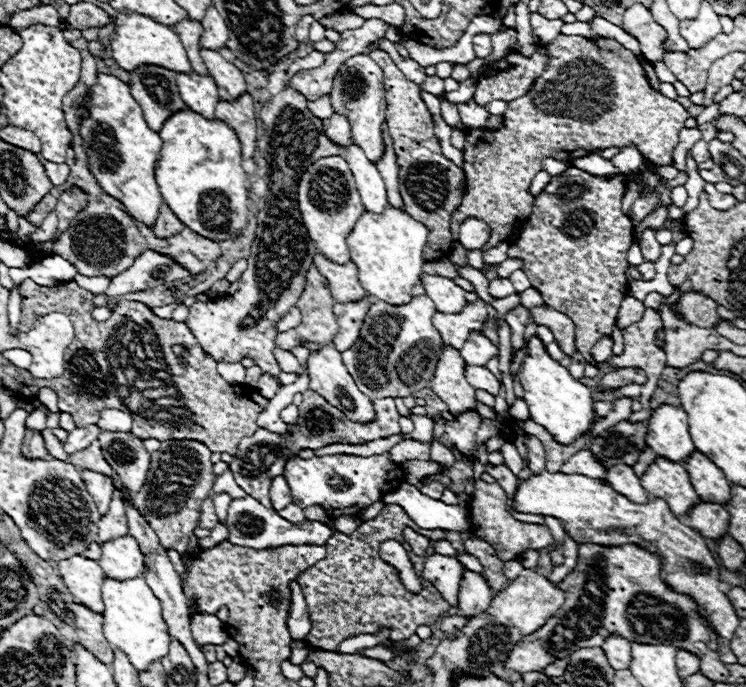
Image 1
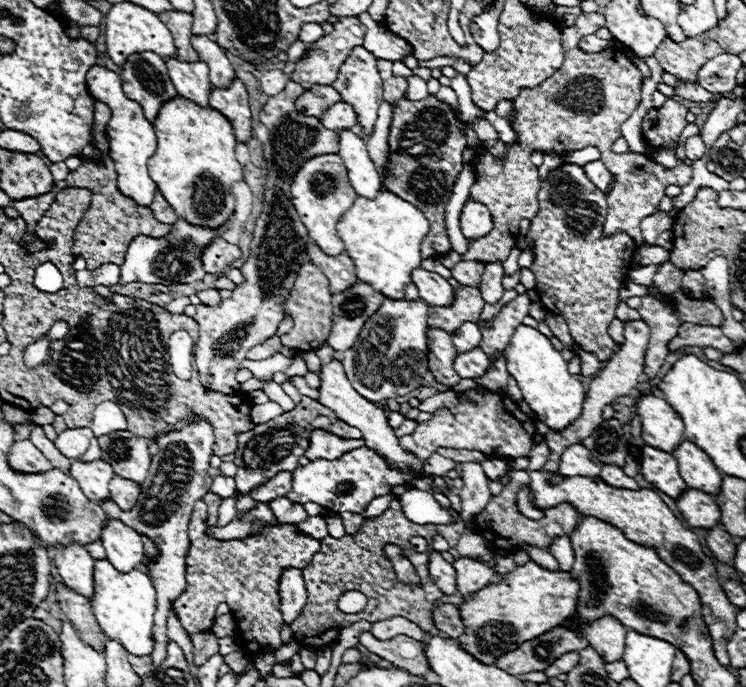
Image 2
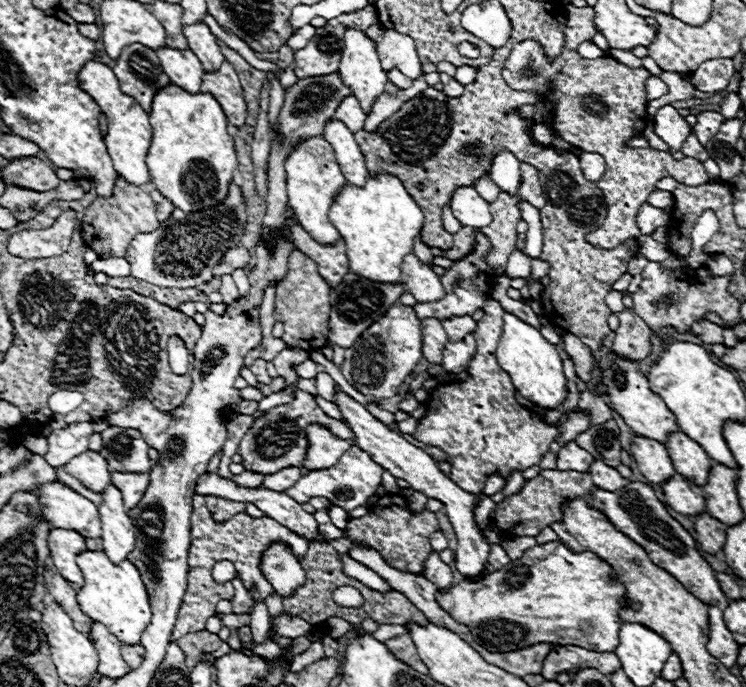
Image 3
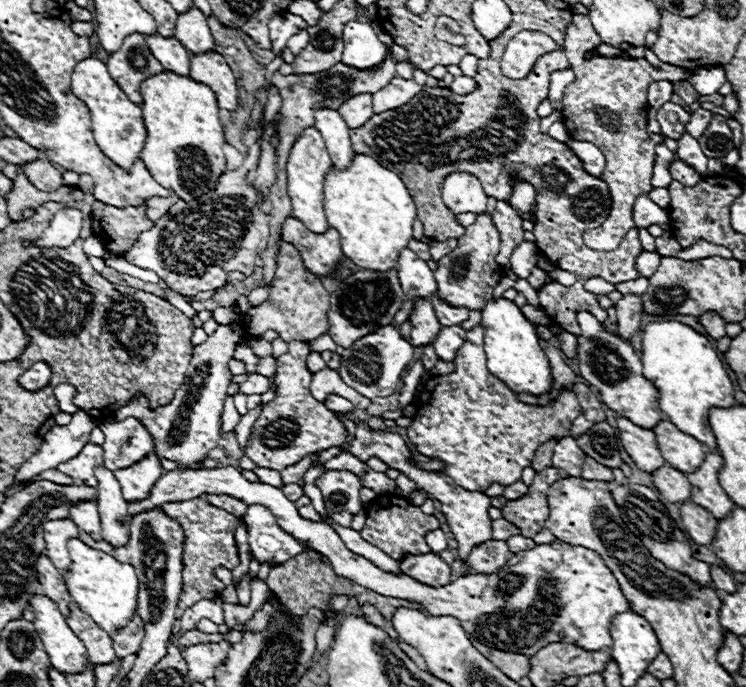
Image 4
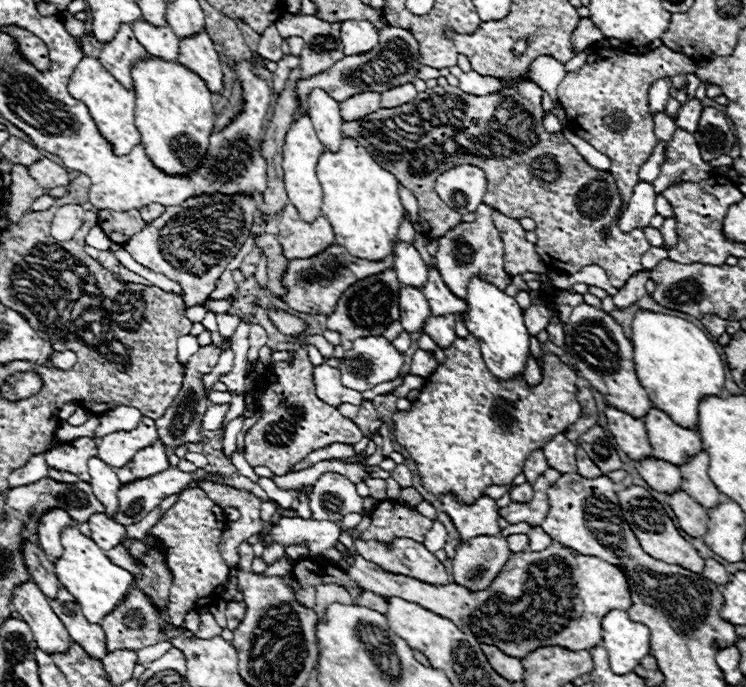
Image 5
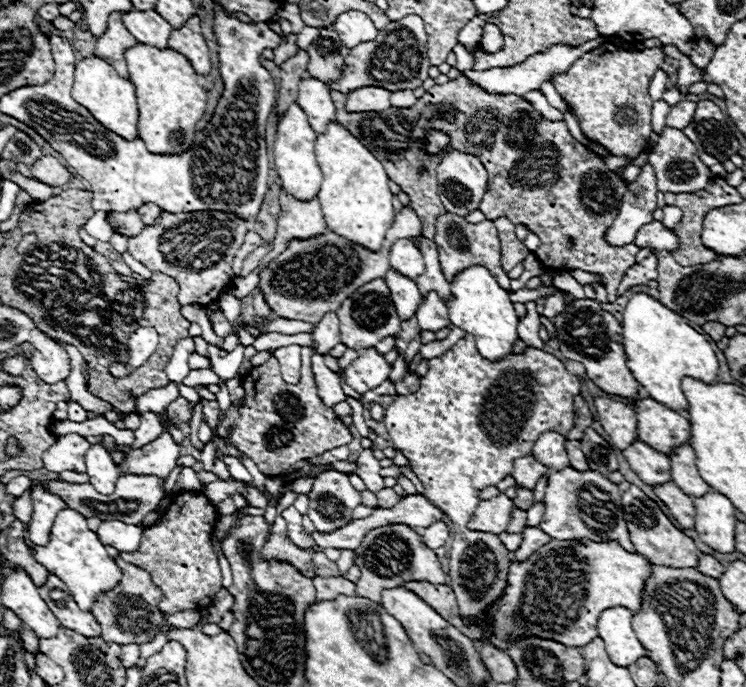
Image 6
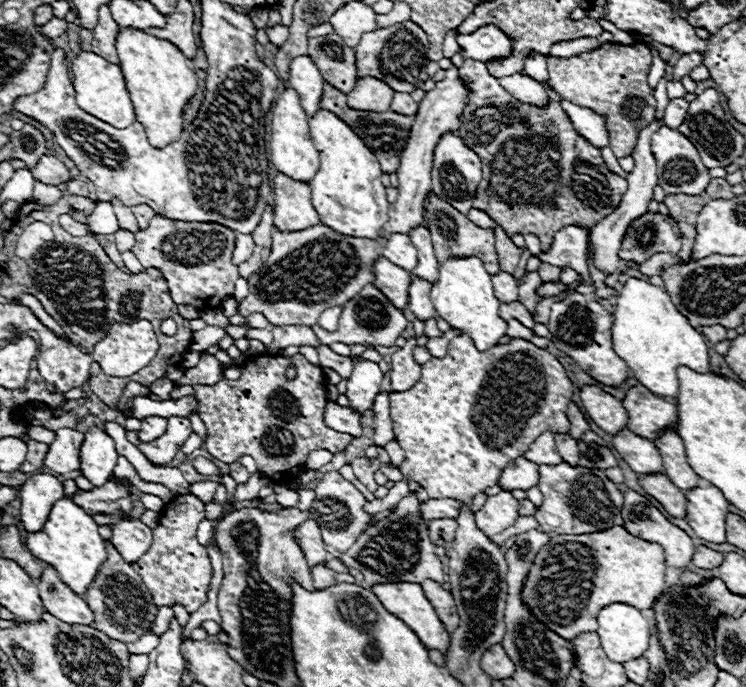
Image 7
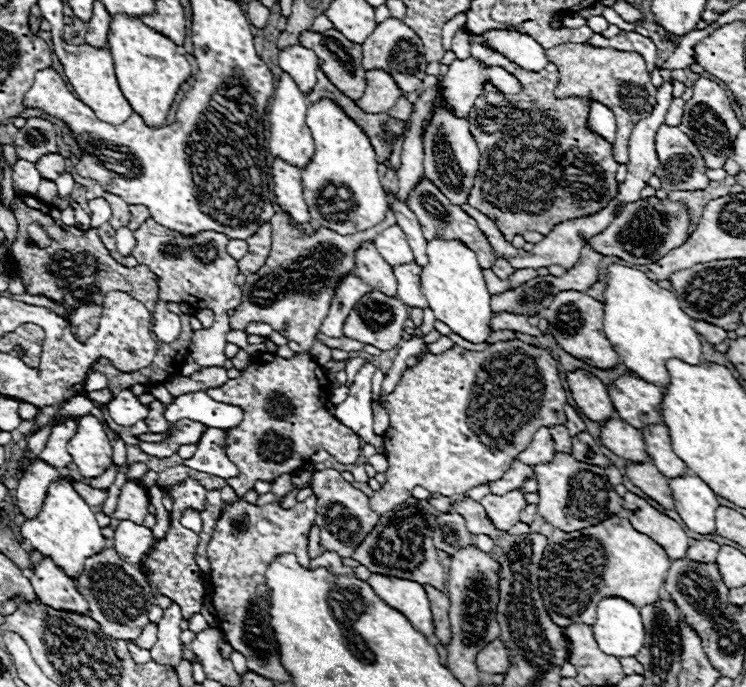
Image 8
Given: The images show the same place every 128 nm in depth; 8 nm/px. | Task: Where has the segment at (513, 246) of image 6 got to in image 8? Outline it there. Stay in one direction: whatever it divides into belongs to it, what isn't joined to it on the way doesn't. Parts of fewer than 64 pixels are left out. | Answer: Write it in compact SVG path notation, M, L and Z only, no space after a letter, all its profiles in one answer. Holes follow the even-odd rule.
M498 258L498 260L494 262L494 266L492 266L492 272L494 272L500 280L506 280L506 278L508 278L508 274L512 274L512 272L514 272L514 268L512 268L504 258Z

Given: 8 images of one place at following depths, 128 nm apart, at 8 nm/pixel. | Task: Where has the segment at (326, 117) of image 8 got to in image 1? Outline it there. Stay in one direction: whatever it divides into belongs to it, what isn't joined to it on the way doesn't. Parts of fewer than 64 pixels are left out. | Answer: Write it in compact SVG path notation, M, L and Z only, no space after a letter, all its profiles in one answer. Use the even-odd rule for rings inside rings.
M386 204L382 214L366 210L346 240L352 262L358 266L358 278L362 288L370 296L388 304L400 306L410 302L410 290L414 284L418 284L422 274L422 248L426 244L426 236L428 228L404 210L398 210L390 204Z

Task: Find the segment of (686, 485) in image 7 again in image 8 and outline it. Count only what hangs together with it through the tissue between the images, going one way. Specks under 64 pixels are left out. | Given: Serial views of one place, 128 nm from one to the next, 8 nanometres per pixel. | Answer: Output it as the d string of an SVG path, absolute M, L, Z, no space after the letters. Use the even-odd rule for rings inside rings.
M664 424L646 426L640 432L644 436L644 444L650 460L666 478L676 478L686 474L686 464L674 454L670 444L670 434Z

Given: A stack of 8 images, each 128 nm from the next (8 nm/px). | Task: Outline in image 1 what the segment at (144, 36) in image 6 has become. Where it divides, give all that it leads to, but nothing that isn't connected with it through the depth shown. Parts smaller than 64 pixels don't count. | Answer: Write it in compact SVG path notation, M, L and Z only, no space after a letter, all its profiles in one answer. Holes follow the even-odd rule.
M176 74L176 84L180 90L180 96L184 98L186 106L190 110L196 110L198 114L202 114L204 118L214 118L214 108L216 108L216 100L220 100L218 96L218 88L212 80L212 76L208 74Z

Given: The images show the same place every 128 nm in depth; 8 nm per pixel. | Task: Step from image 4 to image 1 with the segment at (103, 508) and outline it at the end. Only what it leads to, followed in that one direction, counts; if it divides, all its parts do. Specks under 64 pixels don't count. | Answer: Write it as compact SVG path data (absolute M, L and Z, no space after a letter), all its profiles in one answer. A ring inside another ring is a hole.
M126 534L102 544L102 558L98 560L110 578L136 578L144 572L144 560L134 536Z

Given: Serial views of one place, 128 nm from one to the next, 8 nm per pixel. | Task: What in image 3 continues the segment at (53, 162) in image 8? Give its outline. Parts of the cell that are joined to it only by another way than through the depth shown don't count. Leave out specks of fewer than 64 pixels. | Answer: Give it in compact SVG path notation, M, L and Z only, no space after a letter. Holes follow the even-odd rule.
M36 156L8 162L8 166L2 168L2 178L6 184L16 184L40 192L54 190L60 184L56 172Z

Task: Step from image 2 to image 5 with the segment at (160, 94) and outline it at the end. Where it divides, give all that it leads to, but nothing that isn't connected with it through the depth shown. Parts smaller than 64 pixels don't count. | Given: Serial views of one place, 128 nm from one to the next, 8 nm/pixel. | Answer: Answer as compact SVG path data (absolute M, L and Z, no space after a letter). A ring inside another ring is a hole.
M120 24L116 36L112 42L106 42L102 52L100 52L100 62L104 68L118 78L122 86L132 88L132 78L130 78L130 66L132 62L148 56L148 52L140 46L140 42L134 38L134 32L130 24Z

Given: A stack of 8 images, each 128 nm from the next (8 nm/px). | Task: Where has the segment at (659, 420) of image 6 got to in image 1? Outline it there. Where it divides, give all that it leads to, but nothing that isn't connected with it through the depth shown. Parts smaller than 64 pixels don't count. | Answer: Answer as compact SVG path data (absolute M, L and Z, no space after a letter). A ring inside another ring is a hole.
M694 450L684 460L684 468L688 470L692 486L700 498L704 498L708 502L720 502L720 504L728 502L730 482L720 472L720 468L714 466L702 452Z

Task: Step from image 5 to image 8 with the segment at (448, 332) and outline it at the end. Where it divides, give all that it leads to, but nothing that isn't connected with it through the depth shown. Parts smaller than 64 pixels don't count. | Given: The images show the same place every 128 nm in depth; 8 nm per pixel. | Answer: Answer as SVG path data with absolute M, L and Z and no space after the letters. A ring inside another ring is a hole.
M416 262L410 264L400 264L392 266L396 282L398 282L398 296L404 304L408 306L418 306L418 308L428 308L426 298L420 290L420 266Z

